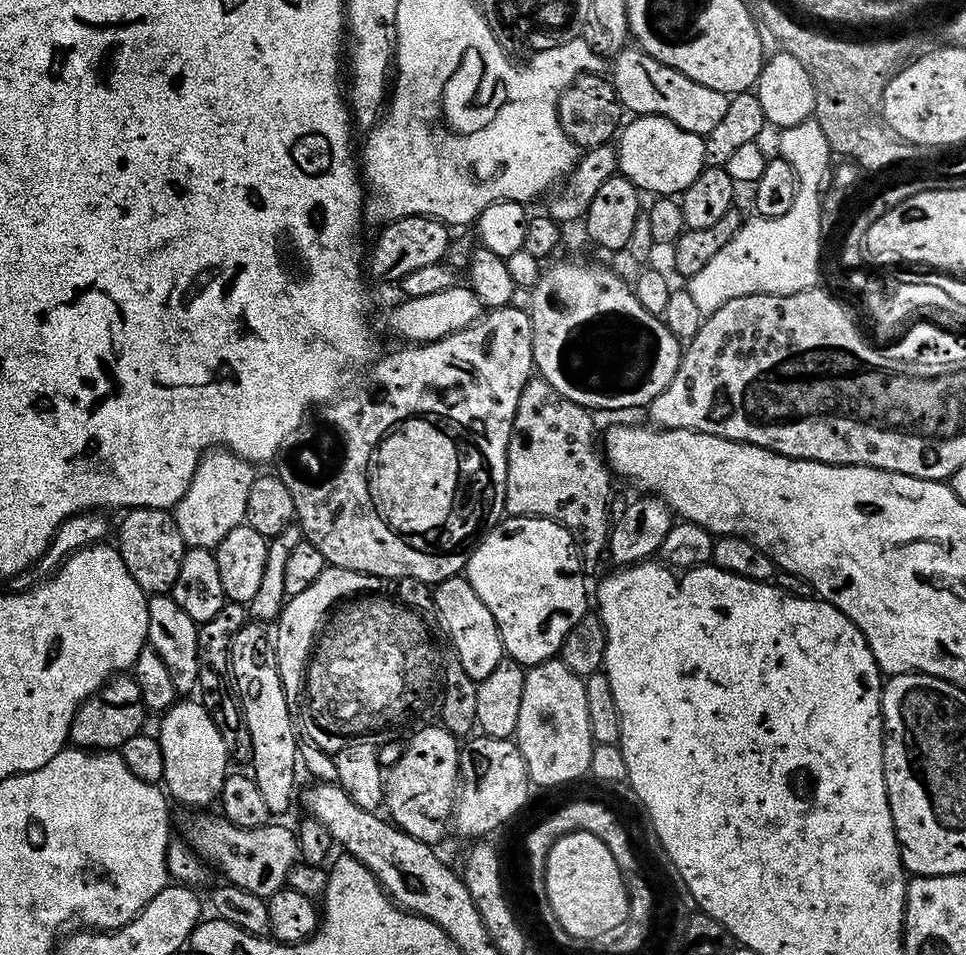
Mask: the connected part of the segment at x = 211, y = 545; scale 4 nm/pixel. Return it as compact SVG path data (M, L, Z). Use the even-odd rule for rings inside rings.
M224 454L212 456L208 462L195 467L188 493L174 508L176 521L190 548L213 551L229 536L230 530L241 527L247 521L250 490L257 475L252 464L238 462Z

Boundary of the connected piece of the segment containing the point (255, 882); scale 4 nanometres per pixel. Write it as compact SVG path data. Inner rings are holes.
M208 814L193 815L196 817L188 824L187 843L203 859L205 856L210 863L217 864L224 871L223 879L227 883L263 897L275 894L287 885L284 883L287 882L288 875L300 856L300 842L295 831L291 832L288 828L272 828L273 826L245 830L219 815L204 815Z

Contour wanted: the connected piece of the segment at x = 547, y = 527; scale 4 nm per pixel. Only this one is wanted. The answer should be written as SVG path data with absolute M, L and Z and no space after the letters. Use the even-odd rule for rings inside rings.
M508 518L468 556L466 578L470 586L486 602L490 614L500 627L507 659L515 660L525 669L535 668L561 655L566 638L581 627L590 608L590 588L584 577L586 561L578 547L576 536L553 519Z

